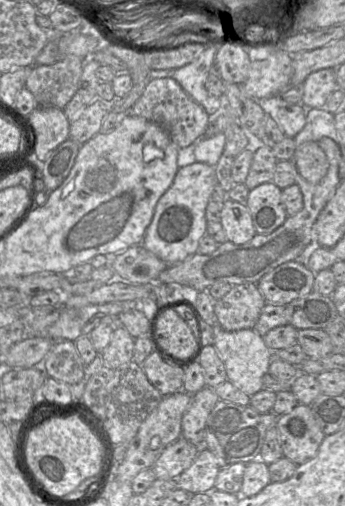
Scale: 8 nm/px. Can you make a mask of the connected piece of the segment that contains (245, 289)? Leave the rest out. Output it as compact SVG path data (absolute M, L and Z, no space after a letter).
M256 283L234 285L225 296L214 301L217 325L225 331L253 329L266 304Z

